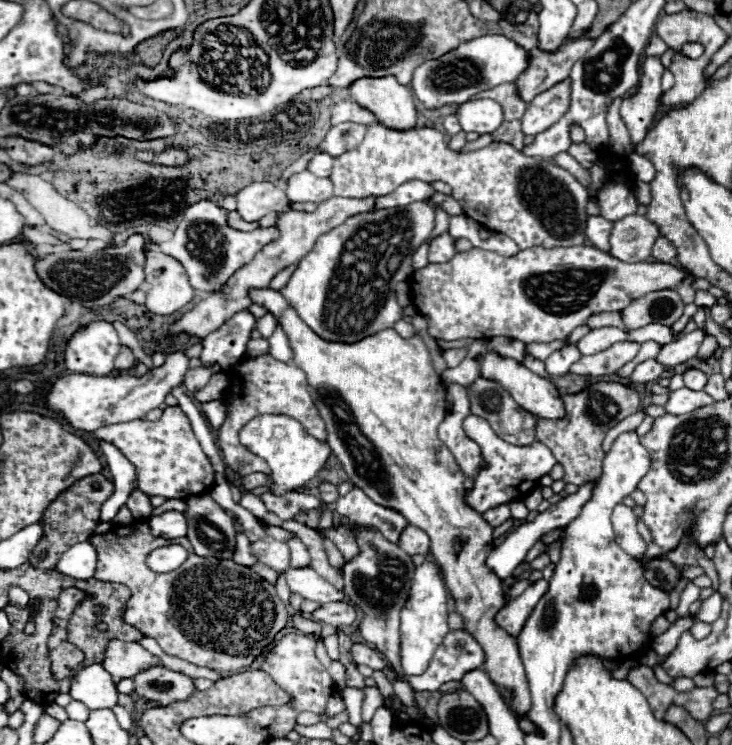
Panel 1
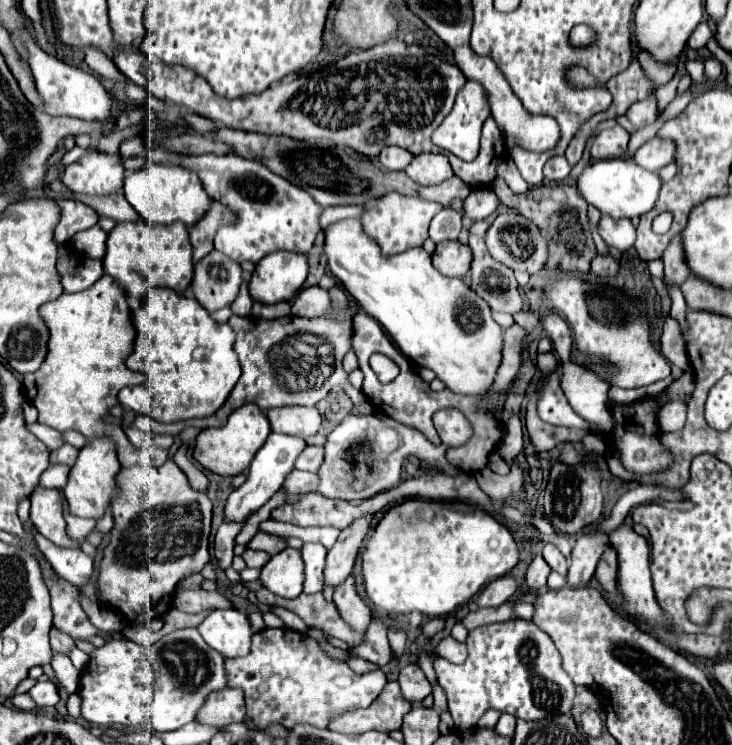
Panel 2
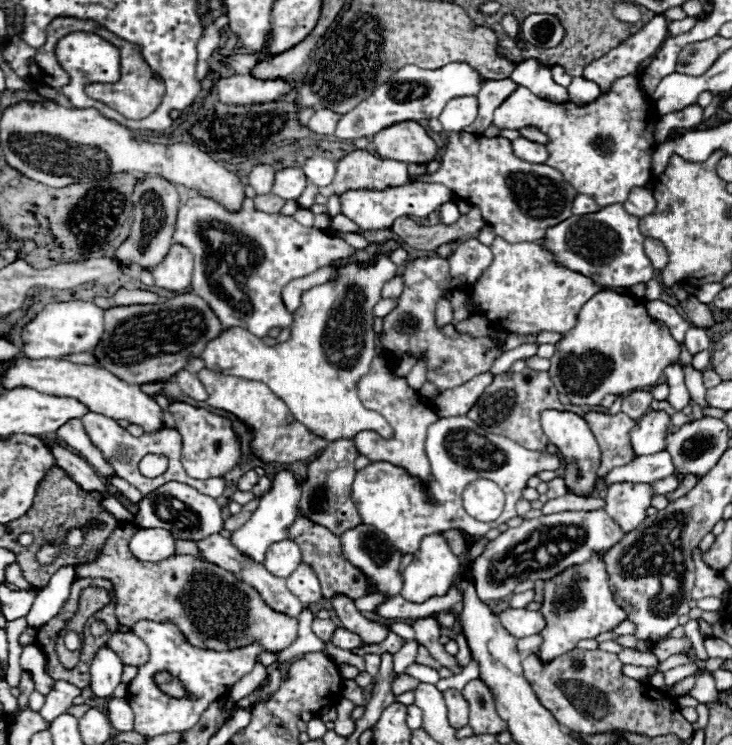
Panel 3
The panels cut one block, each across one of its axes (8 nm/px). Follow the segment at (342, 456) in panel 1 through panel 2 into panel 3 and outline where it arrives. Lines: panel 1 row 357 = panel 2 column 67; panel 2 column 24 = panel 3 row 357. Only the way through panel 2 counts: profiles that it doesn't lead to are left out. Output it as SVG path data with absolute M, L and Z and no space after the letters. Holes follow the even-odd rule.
M378 354L372 360L370 372L366 376L362 376L362 380L356 384L358 386L358 394L360 400L364 402L366 408L380 412L388 424L394 430L392 438L382 438L378 432L374 430L362 430L354 436L354 446L356 450L366 456L372 462L390 462L394 466L404 468L408 474L420 478L422 482L432 482L434 476L430 472L430 462L424 454L424 440L426 440L426 430L430 424L434 424L440 416L436 414L436 410L420 396L418 390L410 388L404 376L396 376L396 364L392 362L394 358L388 358L386 354Z

